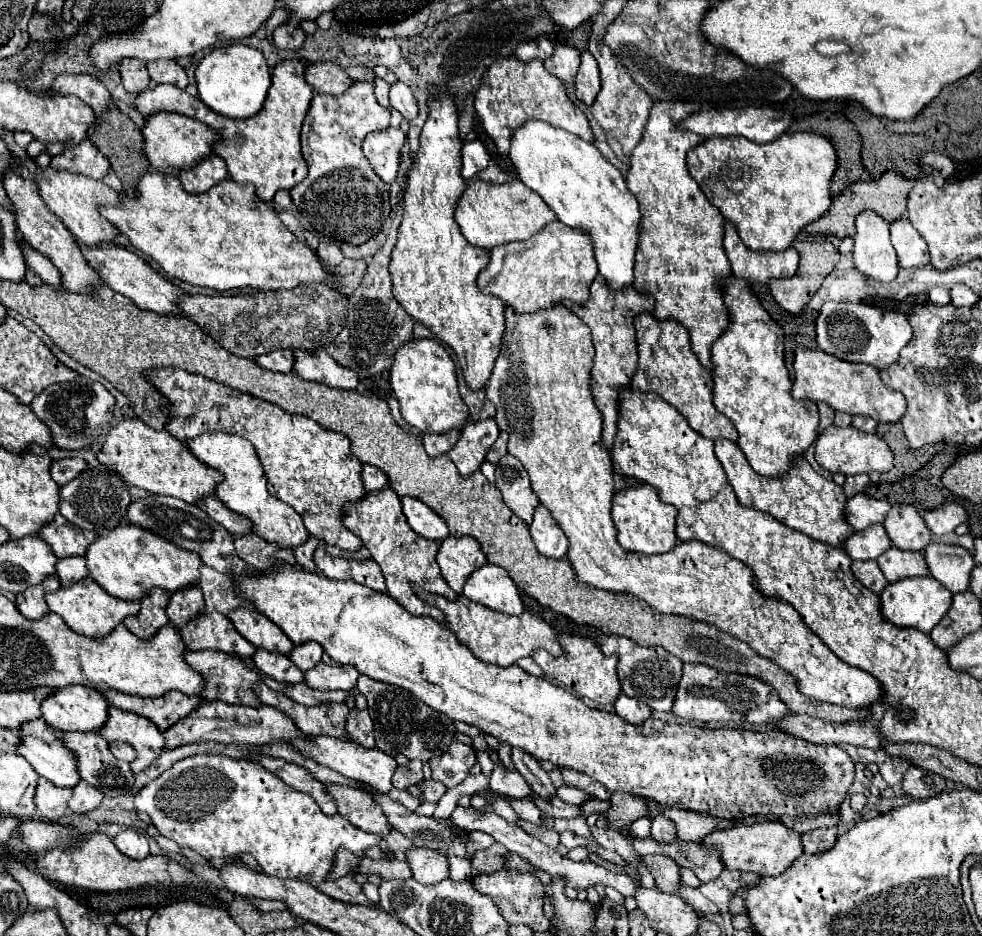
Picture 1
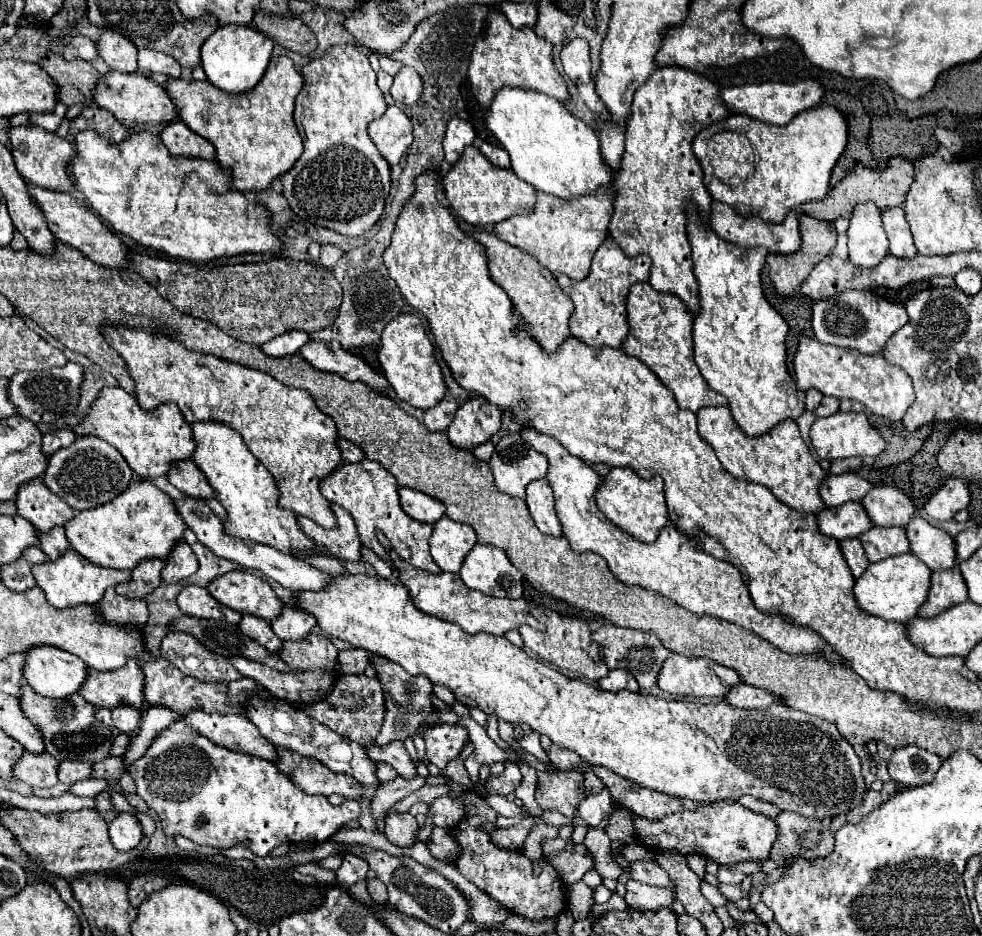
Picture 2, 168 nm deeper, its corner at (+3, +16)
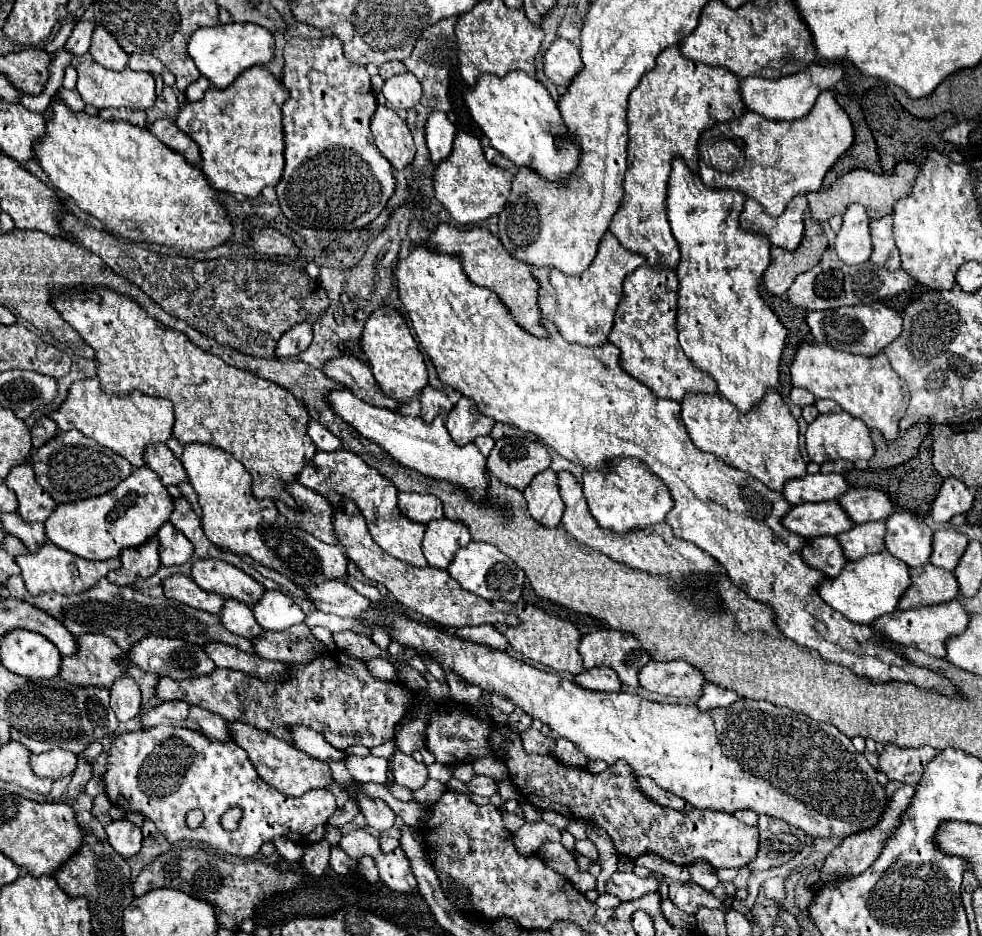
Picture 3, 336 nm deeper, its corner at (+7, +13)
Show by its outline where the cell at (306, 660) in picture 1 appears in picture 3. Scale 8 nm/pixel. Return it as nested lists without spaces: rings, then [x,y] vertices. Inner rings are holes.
[[[266,589],[262,599],[252,607],[252,613],[256,623],[266,631],[284,631],[306,617],[296,601],[278,589]]]

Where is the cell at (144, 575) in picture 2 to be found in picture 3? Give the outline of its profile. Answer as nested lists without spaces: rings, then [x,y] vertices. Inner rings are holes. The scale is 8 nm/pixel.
[[[152,535],[146,543],[140,547],[130,547],[120,553],[122,567],[118,571],[110,571],[106,577],[112,583],[120,585],[132,585],[138,579],[146,579],[160,567],[160,555],[158,555],[158,537]]]

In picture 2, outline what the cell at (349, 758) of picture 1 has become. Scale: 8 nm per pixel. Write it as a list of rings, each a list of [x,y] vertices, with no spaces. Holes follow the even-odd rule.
[[[392,742],[392,744],[386,744],[386,746],[372,744],[372,746],[366,748],[366,752],[368,752],[368,758],[372,762],[390,764],[392,768],[396,768],[396,772],[402,778],[414,778],[416,776],[416,766],[412,764],[412,760],[410,760],[402,742]]]

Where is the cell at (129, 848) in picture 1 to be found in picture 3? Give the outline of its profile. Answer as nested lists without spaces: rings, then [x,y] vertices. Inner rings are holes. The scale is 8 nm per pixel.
[[[118,819],[118,821],[112,821],[104,827],[106,831],[106,837],[108,837],[108,843],[124,857],[124,859],[130,859],[134,857],[140,847],[142,847],[142,831],[140,827],[136,827],[134,823],[130,823],[128,819]]]

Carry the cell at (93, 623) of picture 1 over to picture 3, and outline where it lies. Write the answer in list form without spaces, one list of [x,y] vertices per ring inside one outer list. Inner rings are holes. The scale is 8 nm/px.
[[[44,543],[36,553],[26,553],[26,555],[16,555],[16,563],[22,571],[22,579],[26,589],[32,595],[40,595],[44,591],[56,591],[62,595],[70,593],[80,593],[86,591],[88,587],[96,585],[102,577],[108,575],[108,571],[116,571],[120,567],[120,559],[106,559],[106,561],[88,561],[78,555],[72,555],[52,543]]]

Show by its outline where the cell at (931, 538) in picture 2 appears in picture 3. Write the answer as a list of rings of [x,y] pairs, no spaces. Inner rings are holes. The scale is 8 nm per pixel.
[[[894,511],[886,519],[884,547],[906,565],[922,567],[928,563],[928,555],[932,553],[932,529],[920,515]]]

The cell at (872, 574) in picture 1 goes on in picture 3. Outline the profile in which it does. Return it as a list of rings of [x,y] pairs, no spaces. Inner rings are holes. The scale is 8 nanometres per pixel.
[[[830,535],[806,539],[800,557],[808,567],[818,569],[826,575],[838,575],[840,567],[844,567],[846,563],[844,553],[840,551],[840,543],[836,543],[836,537]]]

